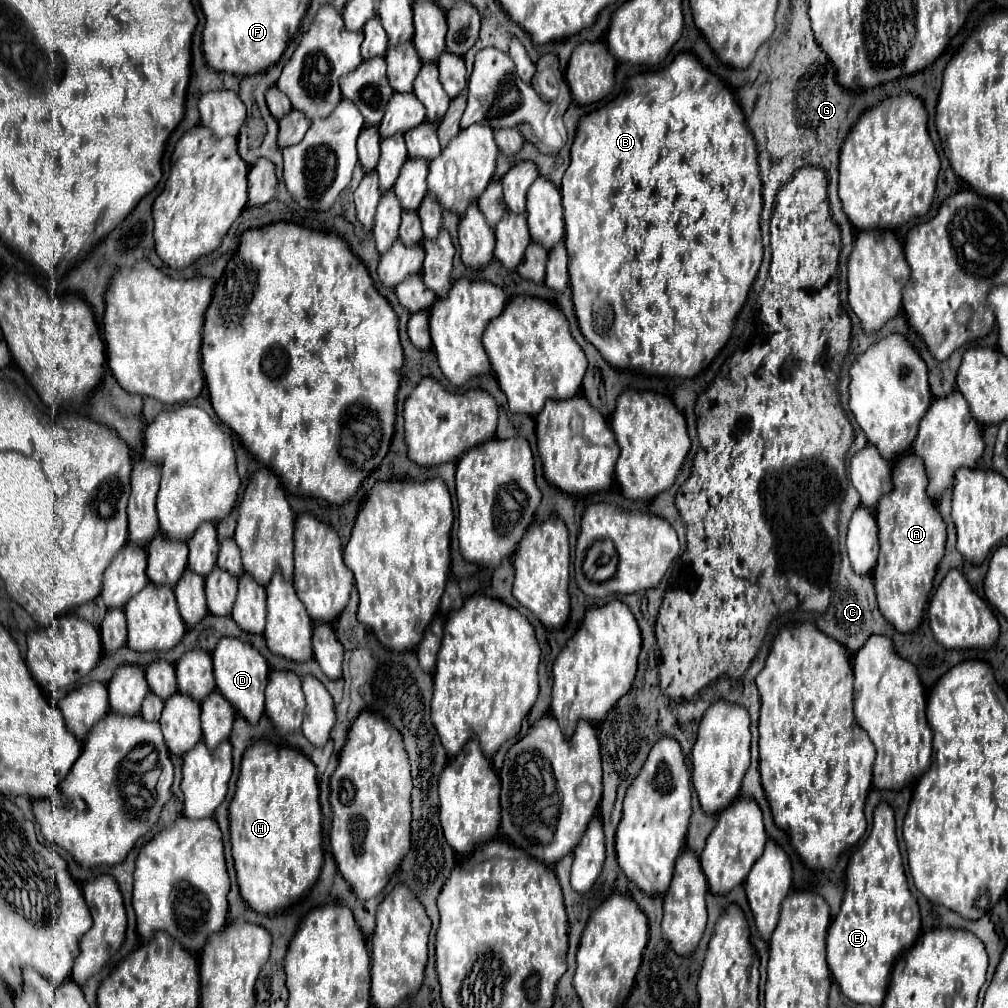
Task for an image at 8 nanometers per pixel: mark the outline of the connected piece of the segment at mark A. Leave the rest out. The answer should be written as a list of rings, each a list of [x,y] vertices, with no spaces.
[[[913,452],[903,454],[893,466],[891,480],[893,490],[887,492],[875,508],[881,550],[873,580],[881,614],[895,626],[895,630],[913,632],[921,622],[927,596],[933,588],[935,568],[943,558],[947,526],[935,502],[927,496],[927,478],[921,458]]]

